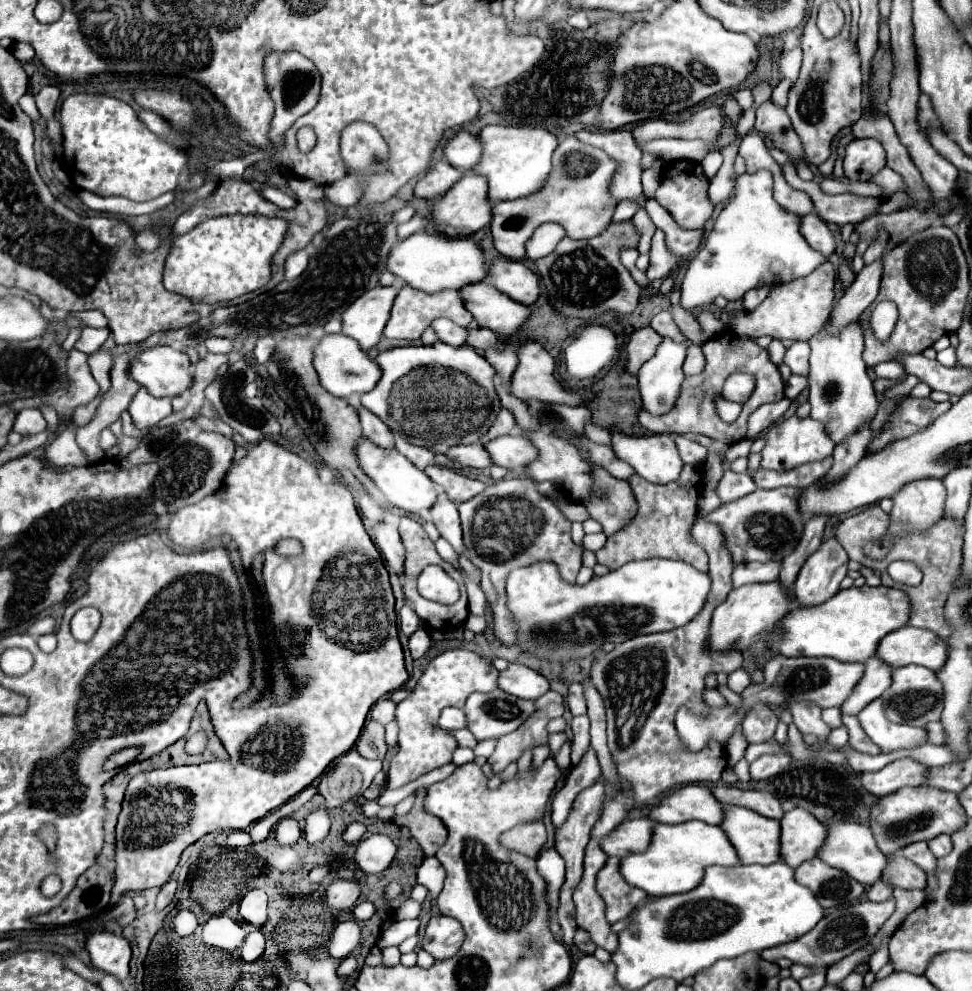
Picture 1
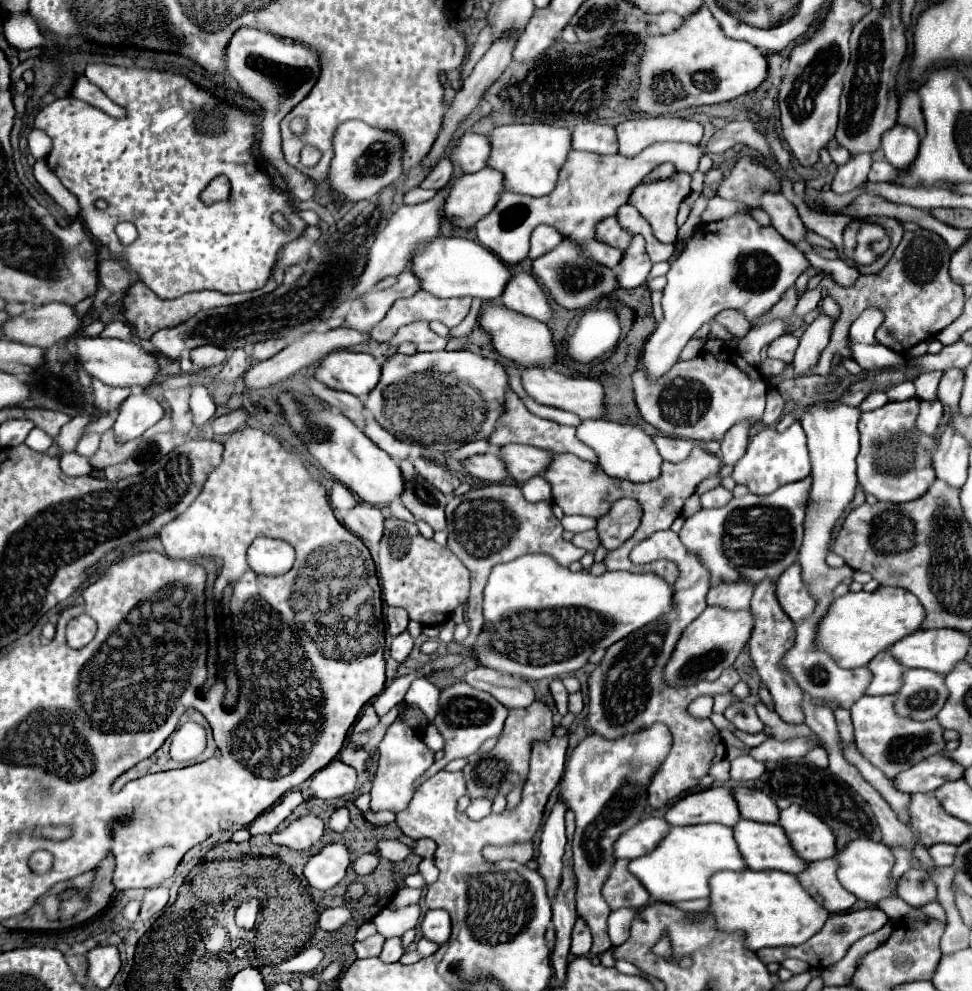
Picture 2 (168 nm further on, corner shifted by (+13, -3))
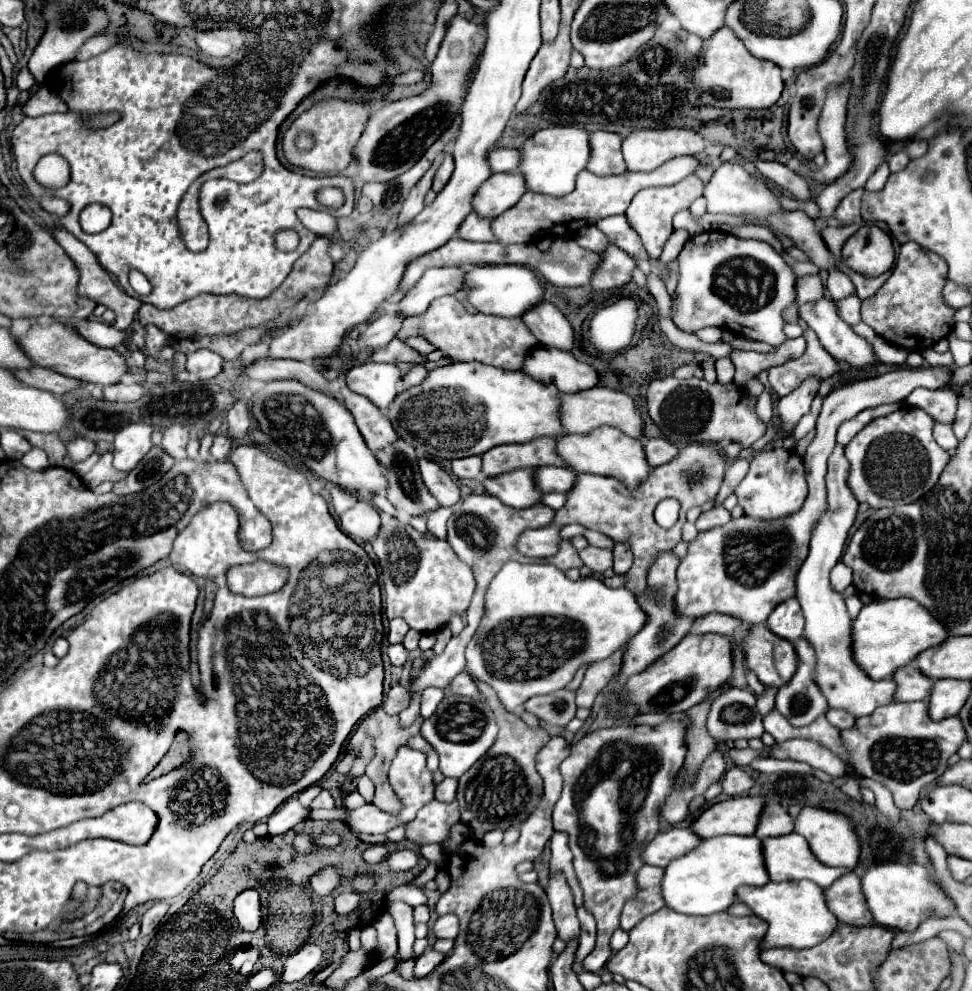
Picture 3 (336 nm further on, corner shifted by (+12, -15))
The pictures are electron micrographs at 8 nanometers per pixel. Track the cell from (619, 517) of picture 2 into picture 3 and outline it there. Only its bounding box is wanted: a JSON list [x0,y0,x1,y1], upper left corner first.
[613,542,633,574]

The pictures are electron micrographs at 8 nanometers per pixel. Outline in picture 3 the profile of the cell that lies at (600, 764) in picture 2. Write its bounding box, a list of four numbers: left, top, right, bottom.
[553,722,687,972]

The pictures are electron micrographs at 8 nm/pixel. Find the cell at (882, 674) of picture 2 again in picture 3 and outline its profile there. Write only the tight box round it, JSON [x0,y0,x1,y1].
[893,666,933,702]

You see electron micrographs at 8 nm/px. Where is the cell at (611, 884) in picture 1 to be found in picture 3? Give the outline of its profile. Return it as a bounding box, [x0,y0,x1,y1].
[621,864,665,932]

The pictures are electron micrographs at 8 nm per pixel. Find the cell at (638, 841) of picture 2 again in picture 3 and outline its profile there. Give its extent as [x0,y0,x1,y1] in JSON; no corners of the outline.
[641,826,699,866]

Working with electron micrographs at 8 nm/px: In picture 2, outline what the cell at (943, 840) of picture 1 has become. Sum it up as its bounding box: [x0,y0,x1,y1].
[930,844,956,866]

